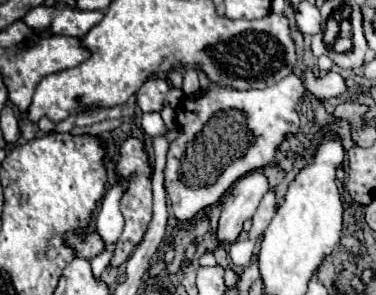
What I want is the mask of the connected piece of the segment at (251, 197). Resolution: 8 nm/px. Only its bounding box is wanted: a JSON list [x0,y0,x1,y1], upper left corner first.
[216,170,268,242]

